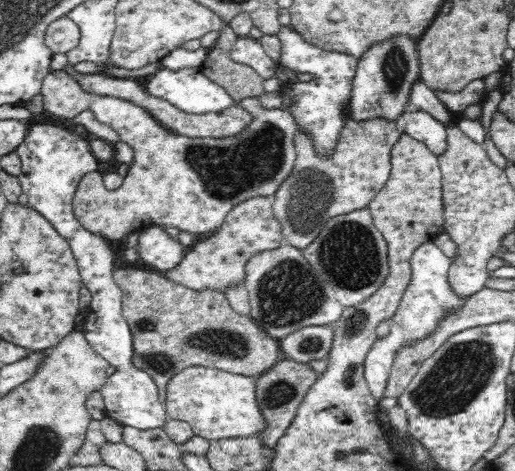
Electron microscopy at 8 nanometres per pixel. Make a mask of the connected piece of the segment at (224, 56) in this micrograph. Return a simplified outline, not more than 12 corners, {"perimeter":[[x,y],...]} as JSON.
{"perimeter":[[226,25],[200,71],[240,107],[264,79],[228,57],[239,36]]}

